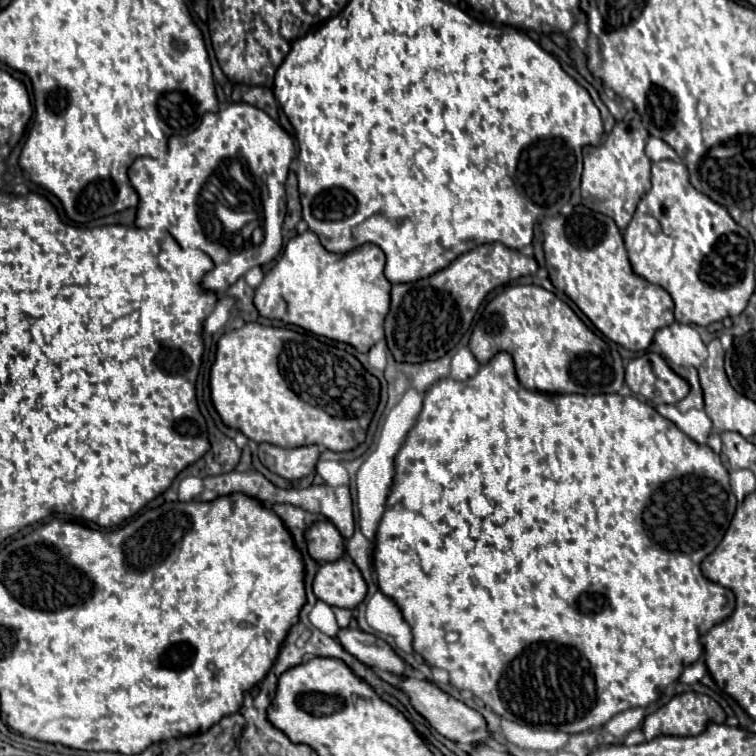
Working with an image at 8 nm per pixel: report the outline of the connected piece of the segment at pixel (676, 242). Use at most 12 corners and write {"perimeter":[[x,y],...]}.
{"perimeter":[[683,162],[623,234],[635,274],[677,322],[745,310],[755,246]]}

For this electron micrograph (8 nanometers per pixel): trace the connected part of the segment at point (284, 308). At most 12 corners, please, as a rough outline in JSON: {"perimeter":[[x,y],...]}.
{"perimeter":[[291,238],[255,288],[261,316],[369,352],[385,254]]}

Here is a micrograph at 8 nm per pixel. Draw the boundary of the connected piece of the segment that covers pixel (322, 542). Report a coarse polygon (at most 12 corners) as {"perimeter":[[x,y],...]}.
{"perimeter":[[331,522],[305,532],[311,558],[339,560],[345,540]]}

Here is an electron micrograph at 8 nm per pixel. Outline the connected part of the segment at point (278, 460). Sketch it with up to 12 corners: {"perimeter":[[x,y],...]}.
{"perimeter":[[259,444],[271,472],[299,480],[315,472],[317,446]]}

